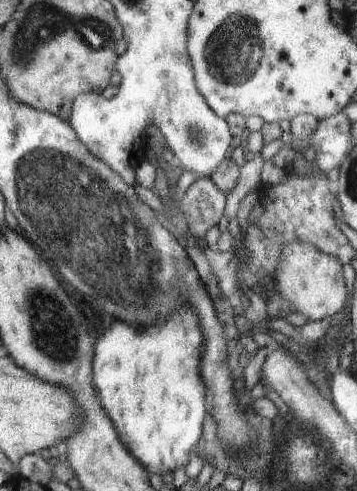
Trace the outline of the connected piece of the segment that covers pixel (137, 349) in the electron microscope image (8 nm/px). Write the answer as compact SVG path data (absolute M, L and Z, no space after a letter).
M181 309L181 313L169 321L143 331L115 321L95 345L93 383L99 391L99 401L113 419L113 425L125 447L149 473L171 473L179 467L185 467L193 447L201 439L208 411L208 390L202 380L202 371L199 379L203 337L197 321L189 309Z

